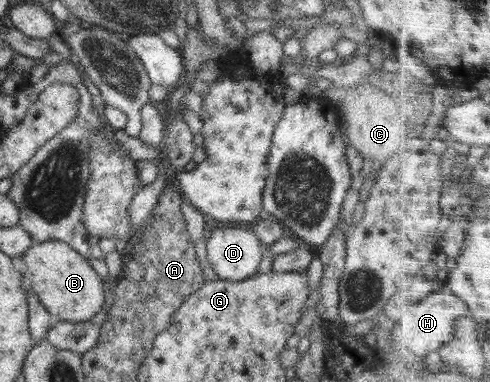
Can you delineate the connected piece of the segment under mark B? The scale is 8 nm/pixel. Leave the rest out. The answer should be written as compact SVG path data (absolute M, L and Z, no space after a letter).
M57 240L33 242L22 254L22 272L28 290L32 292L54 320L65 322L92 321L103 310L104 279L100 278L89 261L68 244Z

